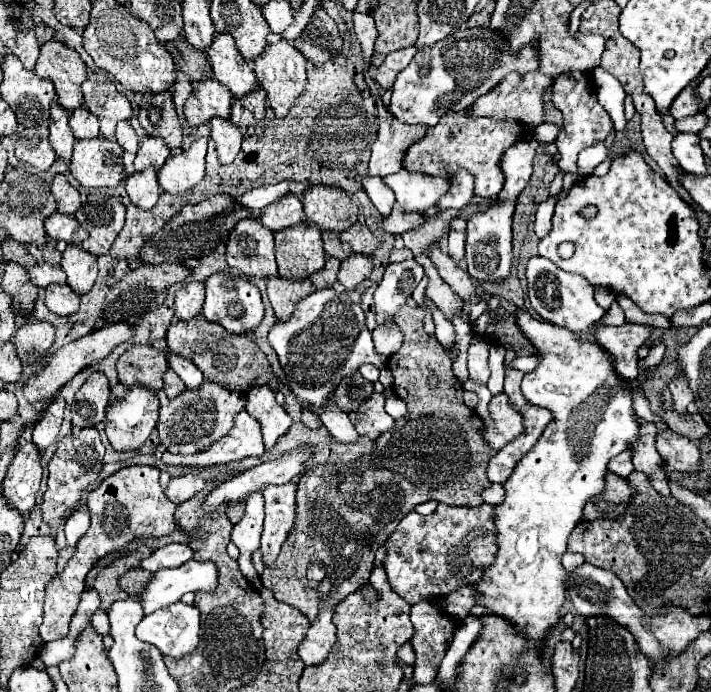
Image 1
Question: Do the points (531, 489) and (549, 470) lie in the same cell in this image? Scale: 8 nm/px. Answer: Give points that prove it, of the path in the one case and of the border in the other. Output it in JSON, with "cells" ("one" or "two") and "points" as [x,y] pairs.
{"cells":"one","points":[[535,480]]}

